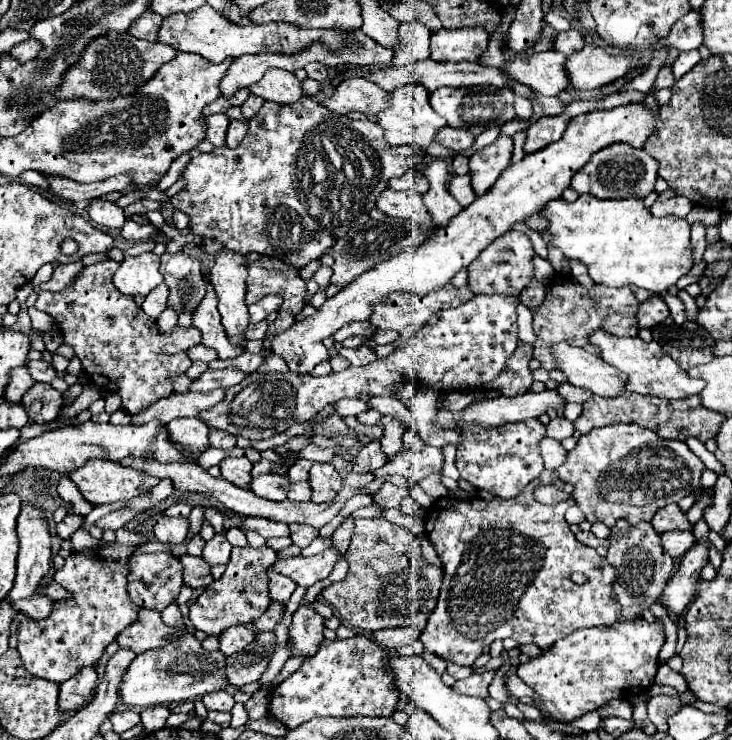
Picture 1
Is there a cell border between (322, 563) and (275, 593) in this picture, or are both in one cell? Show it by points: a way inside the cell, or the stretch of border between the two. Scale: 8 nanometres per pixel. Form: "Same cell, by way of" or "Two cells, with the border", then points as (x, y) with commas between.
Two cells, with the border (270, 570), (286, 573), (286, 576), (290, 576), (290, 578), (292, 578), (292, 580), (294, 580), (296, 584), (299, 584), (299, 586)

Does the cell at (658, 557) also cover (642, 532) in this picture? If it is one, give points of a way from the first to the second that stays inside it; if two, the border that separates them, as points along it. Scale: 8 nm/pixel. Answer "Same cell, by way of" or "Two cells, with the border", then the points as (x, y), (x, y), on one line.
Same cell, by way of (649, 529)

